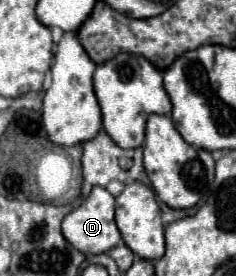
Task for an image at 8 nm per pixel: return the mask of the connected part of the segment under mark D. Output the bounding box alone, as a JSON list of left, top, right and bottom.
[62,187,122,255]

